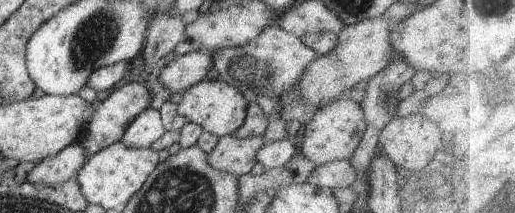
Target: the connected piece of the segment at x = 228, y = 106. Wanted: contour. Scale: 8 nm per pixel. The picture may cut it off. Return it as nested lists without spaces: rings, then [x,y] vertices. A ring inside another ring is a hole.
[[[221,80],[200,81],[192,85],[182,95],[177,111],[187,122],[193,122],[202,127],[203,132],[209,132],[218,138],[234,134],[247,117],[247,98],[236,87],[232,87]]]

